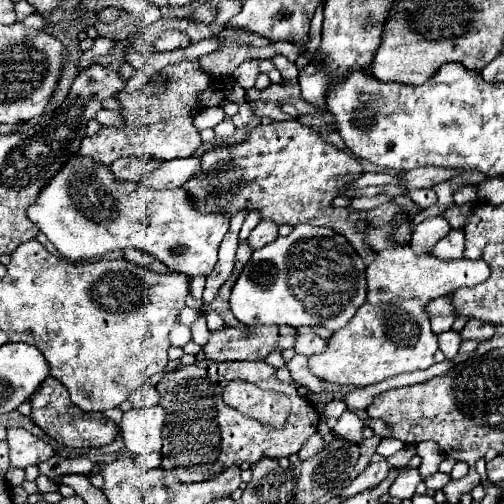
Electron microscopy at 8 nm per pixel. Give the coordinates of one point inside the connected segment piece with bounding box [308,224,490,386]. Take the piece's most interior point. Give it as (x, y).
(390, 334)

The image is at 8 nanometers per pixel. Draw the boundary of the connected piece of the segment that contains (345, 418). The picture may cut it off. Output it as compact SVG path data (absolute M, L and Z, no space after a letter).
M346 410L346 412L338 418L338 424L332 428L332 434L340 436L342 440L350 440L350 442L360 444L360 442L364 440L362 430L364 430L364 422L362 422L354 412Z

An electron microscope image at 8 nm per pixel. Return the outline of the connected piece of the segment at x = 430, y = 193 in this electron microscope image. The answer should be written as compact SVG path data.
M424 188L424 190L416 190L416 192L408 192L408 196L420 206L420 208L430 208L436 204L436 192L432 188Z

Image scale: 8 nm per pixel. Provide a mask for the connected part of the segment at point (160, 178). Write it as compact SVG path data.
M194 156L176 158L176 160L168 160L164 164L160 164L160 168L156 168L156 172L150 172L138 184L152 188L152 190L170 190L170 188L178 188L180 184L190 180L192 174L196 174L198 170L200 170L198 158L194 158Z

